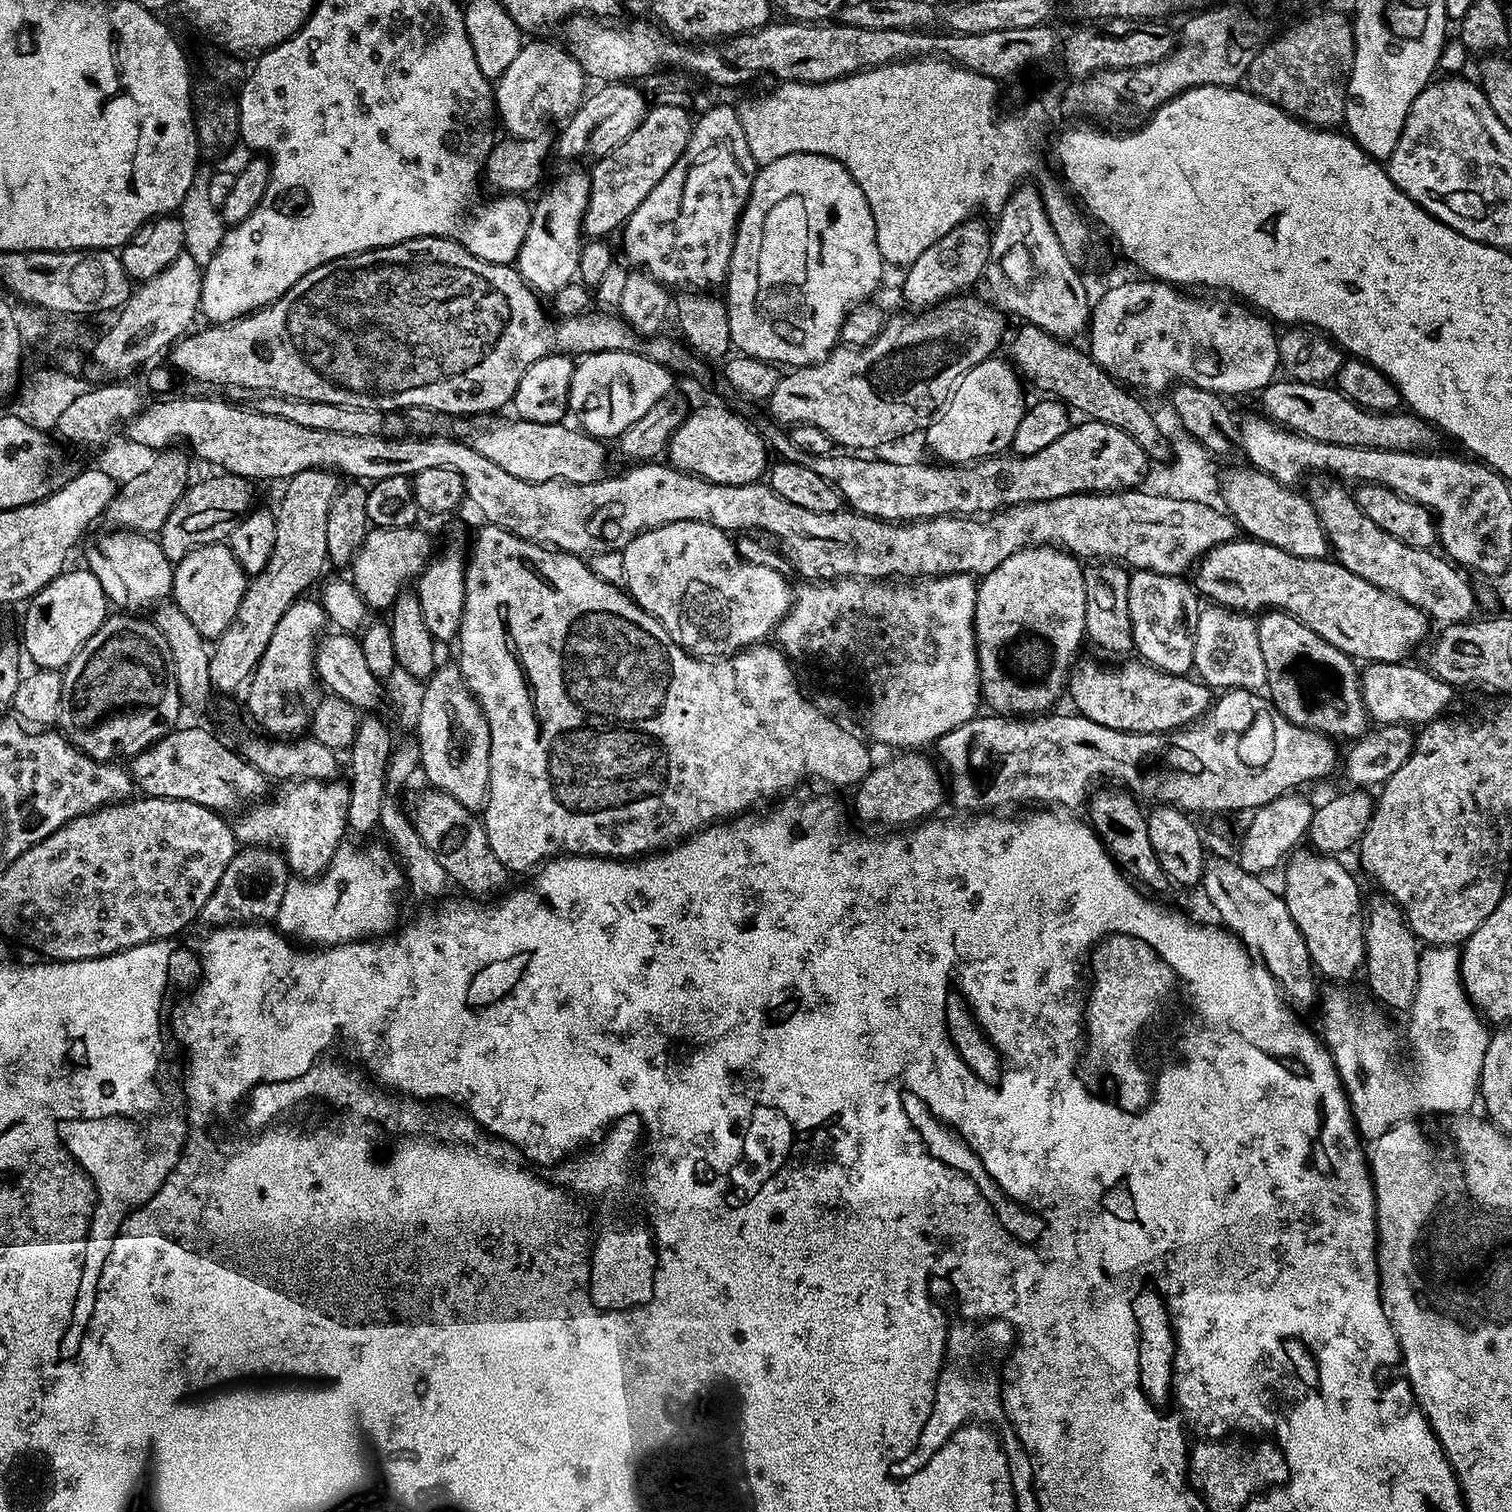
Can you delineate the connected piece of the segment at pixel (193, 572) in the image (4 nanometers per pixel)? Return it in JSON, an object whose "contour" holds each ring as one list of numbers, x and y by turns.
{"contour":[[227,543,207,544,175,561,171,599,182,610,182,614,194,622,201,636,215,638,224,633,230,622,234,622,234,614,238,614,238,606,244,591,248,589,248,582,249,577]]}

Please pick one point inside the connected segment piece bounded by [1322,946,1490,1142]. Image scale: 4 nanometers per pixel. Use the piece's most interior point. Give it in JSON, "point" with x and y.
{"point":[1447,1041]}

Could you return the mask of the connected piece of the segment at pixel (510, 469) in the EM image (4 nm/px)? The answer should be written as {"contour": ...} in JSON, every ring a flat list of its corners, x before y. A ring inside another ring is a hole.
{"contour":[[409,408,406,412,406,424,412,428,420,438,448,438,456,437,467,442,478,454,490,458,497,466,502,466,506,474,514,474,514,478,522,478,522,482,550,482,551,480,564,480,568,484,589,484,601,479,604,472,605,445,599,439,593,438,575,427,567,428,567,423,543,424,530,422,519,418,507,420,504,414,485,414,472,419,453,418,443,412,432,412,429,408]]}

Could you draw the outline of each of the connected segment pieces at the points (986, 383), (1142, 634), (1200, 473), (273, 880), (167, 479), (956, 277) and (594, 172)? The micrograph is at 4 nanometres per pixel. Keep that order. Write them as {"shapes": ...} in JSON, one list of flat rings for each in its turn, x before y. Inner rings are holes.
{"shapes":[[[996,359,975,361,953,388,942,411,928,425,928,448,937,456,937,461,959,466,986,460,1011,449,1014,430,1018,430,1018,422,1022,422,1026,411,1025,385,1019,371,1007,359]],[[1136,570,1128,577,1130,586,1130,622,1132,623,1132,646,1139,659,1145,664,1153,664,1163,672,1183,676,1193,671,1194,642,1198,630,1198,618,1202,607,1201,597,1191,583,1184,581,1183,575,1167,576,1147,570]],[[1172,405,1156,406,1153,409,1152,417,1162,436,1170,442,1173,448,1173,459,1166,463,1154,462,1141,481,1140,490,1150,494,1151,497,1168,497,1177,498,1179,501,1200,502,1204,506,1210,506,1211,509,1224,512,1227,507,1221,494,1219,473,1212,464,1214,462,1210,454,1194,439,1189,431,1185,430,1182,426,1182,420]],[[244,846,226,866,222,882,206,898,198,917,199,923,208,924,209,929,227,928,233,924,258,924,275,921,278,906,282,906,282,894,290,883,288,864,283,855,272,846]],[[164,450,157,456,160,457,153,462,152,468,145,472,137,471,133,479,121,483,104,515,105,519,112,523,109,525,141,534,159,533,169,517,170,510,189,487,190,479,188,480,189,457,184,457,180,450]],[[969,218,950,230,934,246,922,250,912,264,907,265,904,276,904,300,912,310,927,310,936,307,943,300,951,300,969,291,968,288,983,277,984,267,988,265,988,255,992,249,992,232,980,221]],[[657,103,649,107,644,121,616,149,599,157,590,168,590,202,584,215,583,235,588,238,608,238,612,231,628,221,630,214,662,182,666,170,678,162,682,150,690,142,693,117,688,108]]]}

